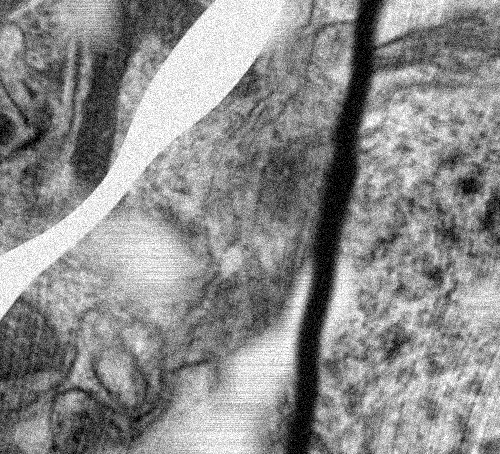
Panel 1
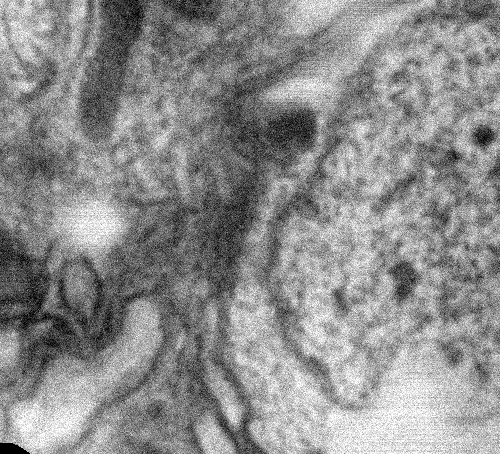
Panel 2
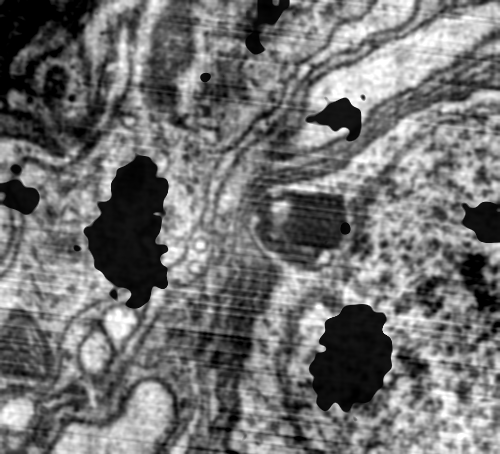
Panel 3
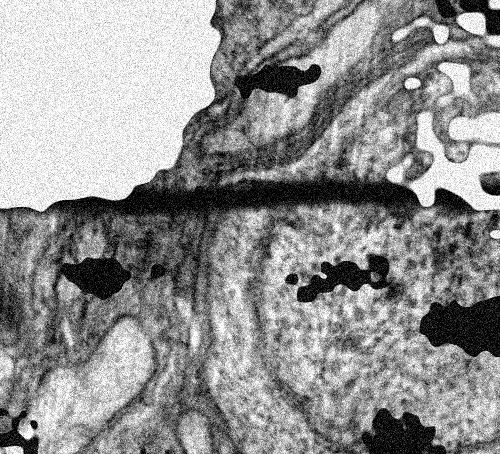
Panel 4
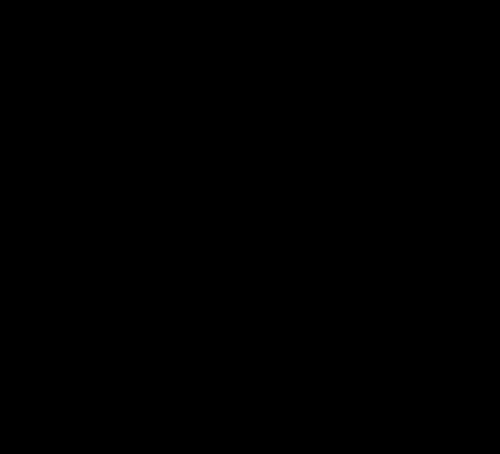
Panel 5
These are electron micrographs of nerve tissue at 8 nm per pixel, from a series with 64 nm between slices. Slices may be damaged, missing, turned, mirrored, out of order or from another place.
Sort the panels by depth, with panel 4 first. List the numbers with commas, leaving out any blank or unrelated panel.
4, 3, 2, 1

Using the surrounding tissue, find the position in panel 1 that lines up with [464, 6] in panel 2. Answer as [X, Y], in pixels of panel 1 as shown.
[448, 75]

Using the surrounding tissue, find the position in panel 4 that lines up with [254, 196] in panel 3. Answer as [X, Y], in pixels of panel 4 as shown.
[215, 182]

